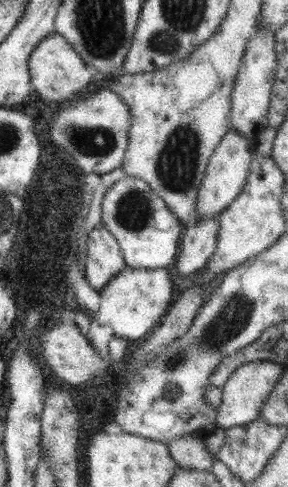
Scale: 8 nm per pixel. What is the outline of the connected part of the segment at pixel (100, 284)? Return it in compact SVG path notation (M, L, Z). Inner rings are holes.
M103 224L88 233L86 246L85 278L92 288L99 291L127 264L118 242Z

